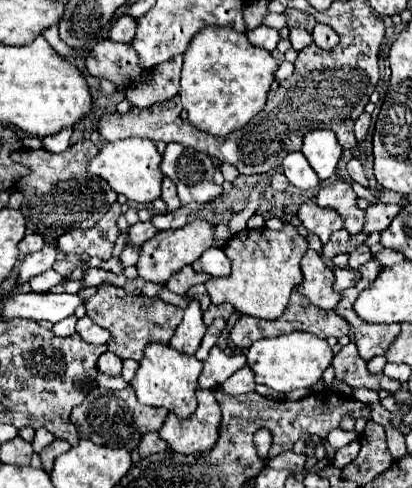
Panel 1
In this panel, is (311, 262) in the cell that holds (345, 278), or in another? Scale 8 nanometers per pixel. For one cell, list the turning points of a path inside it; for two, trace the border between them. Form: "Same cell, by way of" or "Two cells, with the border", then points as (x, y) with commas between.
Two cells, with the border (333, 268), (333, 272), (335, 275), (333, 288), (337, 292), (340, 292)

